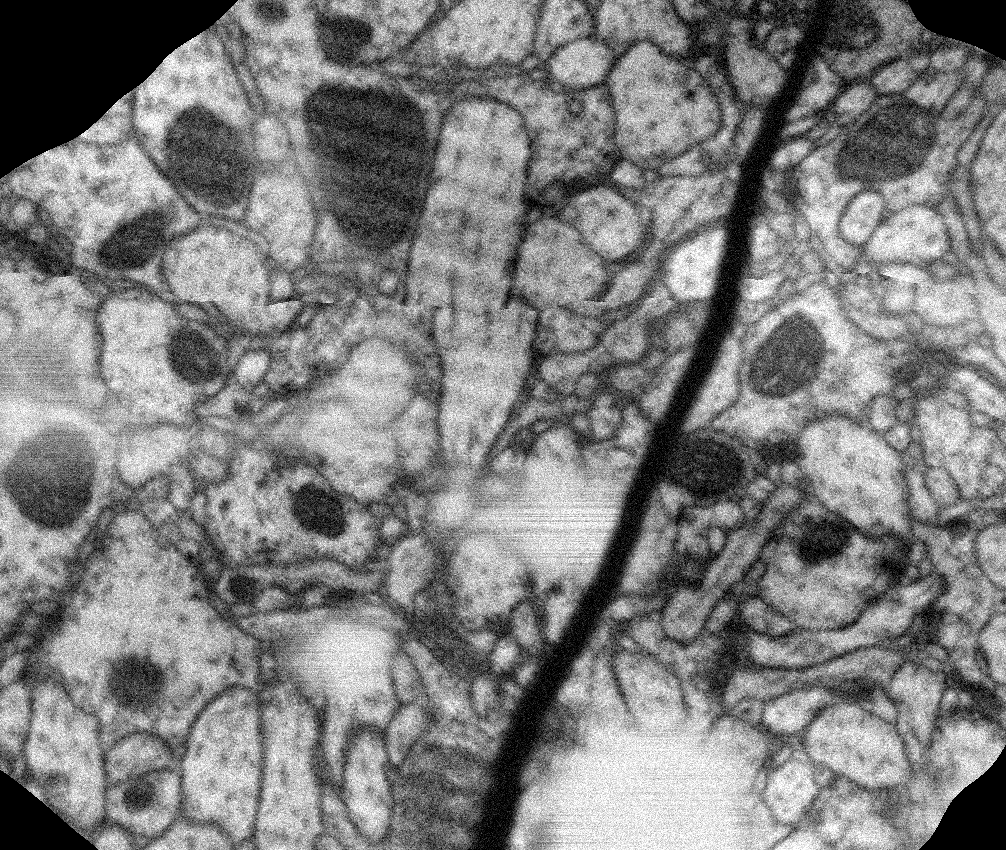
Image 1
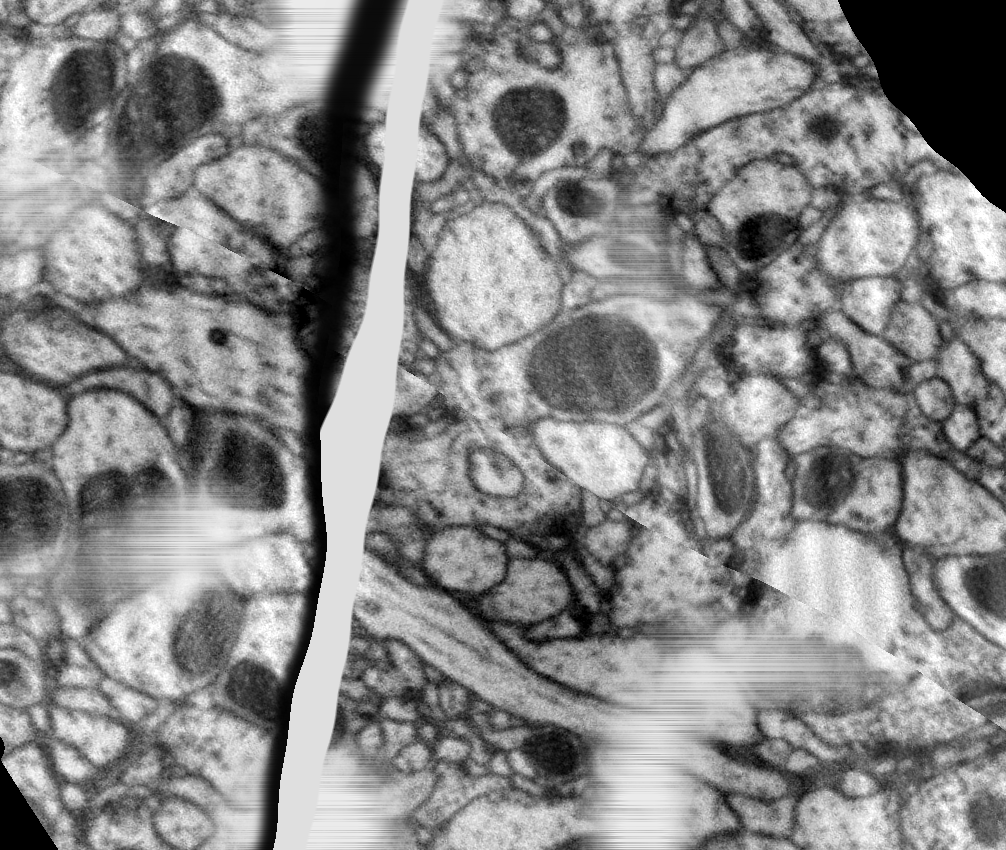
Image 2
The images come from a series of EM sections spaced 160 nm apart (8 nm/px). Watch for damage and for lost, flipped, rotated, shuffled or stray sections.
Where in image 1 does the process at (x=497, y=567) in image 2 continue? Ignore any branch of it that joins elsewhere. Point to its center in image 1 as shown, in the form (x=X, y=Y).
(x=375, y=381)

